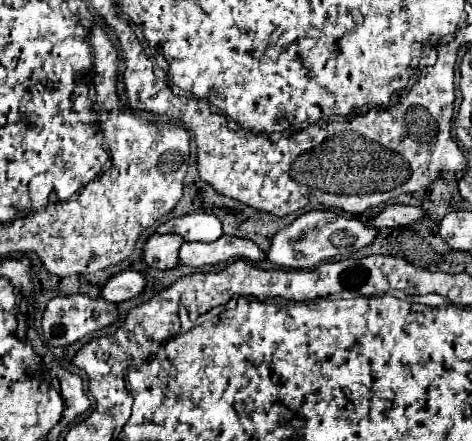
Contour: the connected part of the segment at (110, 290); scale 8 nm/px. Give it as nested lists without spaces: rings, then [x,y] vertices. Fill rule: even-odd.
[[[121,271],[117,275],[113,275],[101,289],[101,295],[105,301],[111,303],[121,303],[133,297],[139,297],[145,289],[147,281],[143,277],[143,273],[139,271]]]

